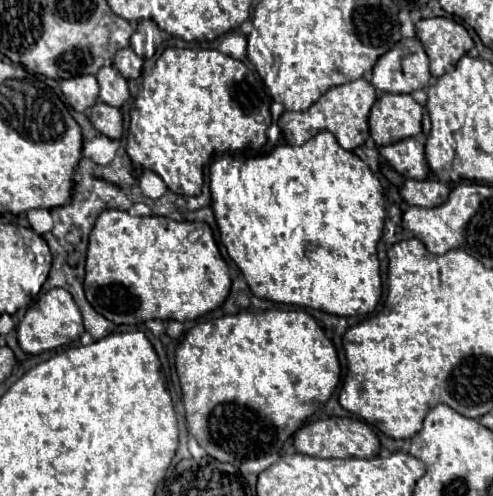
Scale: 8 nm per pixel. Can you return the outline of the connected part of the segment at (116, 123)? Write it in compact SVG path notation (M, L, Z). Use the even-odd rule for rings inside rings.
M97 101L93 107L91 107L91 113L89 113L89 121L93 123L93 127L107 135L109 139L119 139L121 133L123 133L123 117L119 113L119 109L103 103L103 101Z

